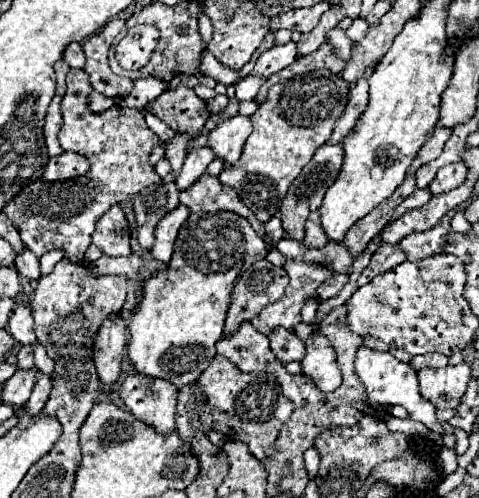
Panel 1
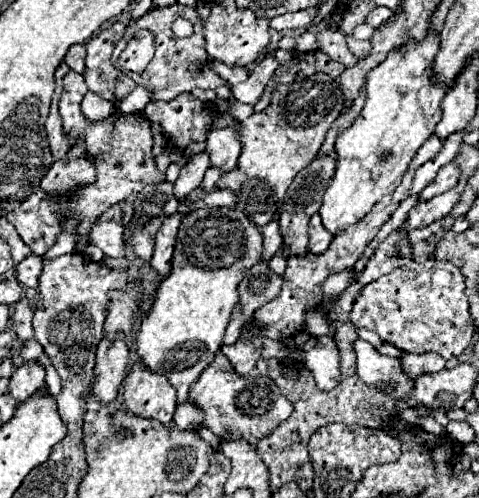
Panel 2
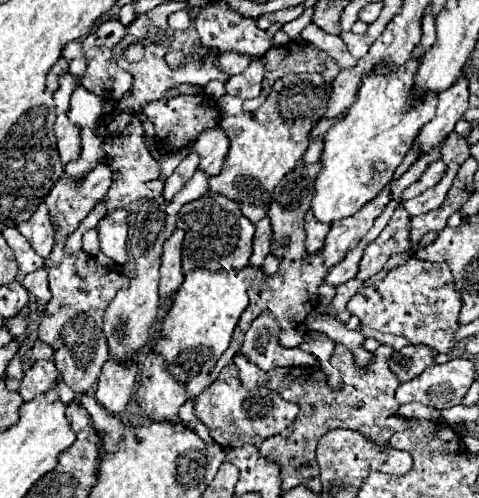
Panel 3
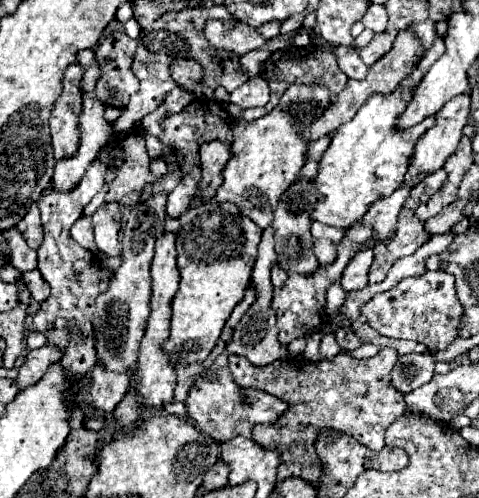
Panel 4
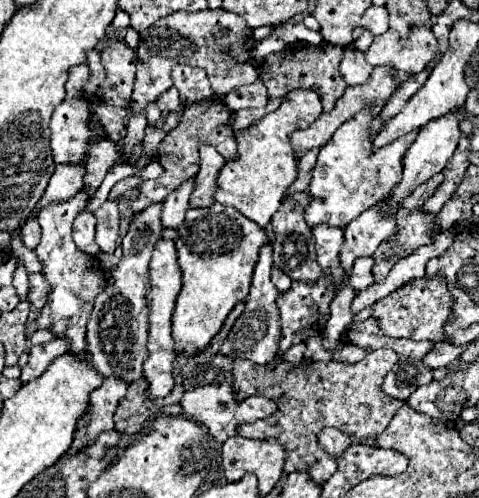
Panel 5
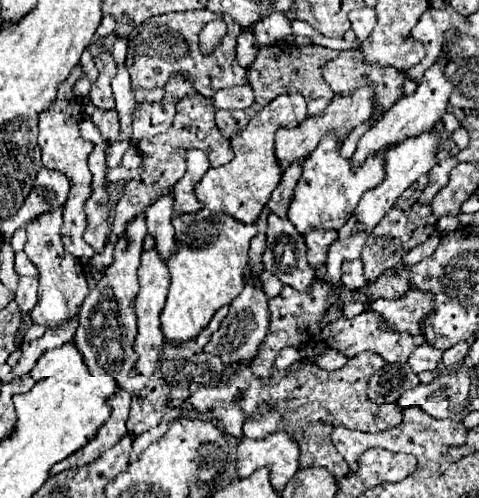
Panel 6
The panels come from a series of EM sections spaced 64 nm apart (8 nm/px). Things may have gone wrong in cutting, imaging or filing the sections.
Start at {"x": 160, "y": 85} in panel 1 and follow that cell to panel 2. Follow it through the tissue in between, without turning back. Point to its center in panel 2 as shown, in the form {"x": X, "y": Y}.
{"x": 135, "y": 103}

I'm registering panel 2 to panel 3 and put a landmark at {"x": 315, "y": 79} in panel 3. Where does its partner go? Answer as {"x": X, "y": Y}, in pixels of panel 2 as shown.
{"x": 322, "y": 85}

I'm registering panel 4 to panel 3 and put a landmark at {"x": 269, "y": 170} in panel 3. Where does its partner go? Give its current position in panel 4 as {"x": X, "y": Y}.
{"x": 276, "y": 176}

